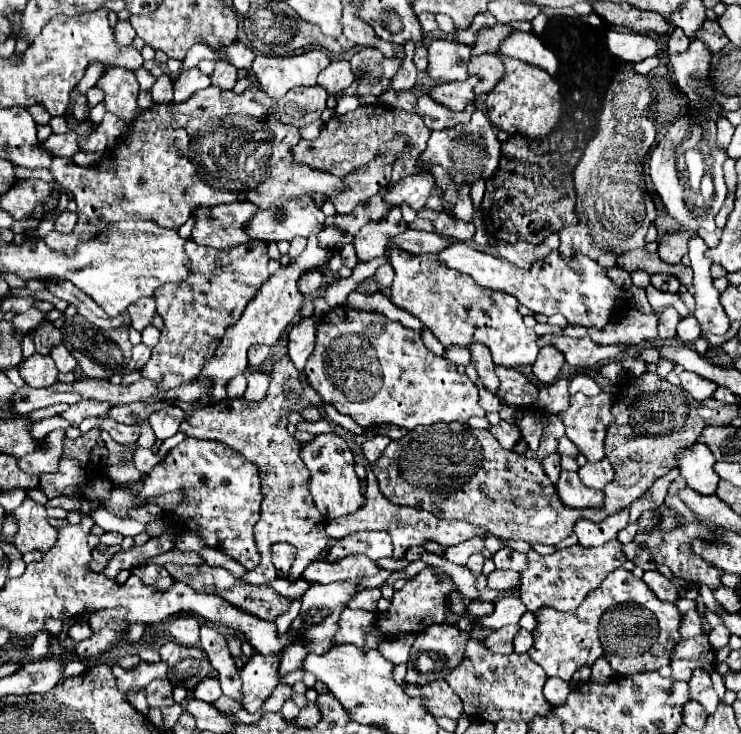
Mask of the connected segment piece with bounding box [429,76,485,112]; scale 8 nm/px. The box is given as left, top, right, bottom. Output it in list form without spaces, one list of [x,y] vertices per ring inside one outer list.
[[[471,76],[469,80],[465,82],[447,82],[447,84],[441,84],[441,86],[435,86],[429,96],[437,102],[441,102],[443,106],[451,108],[451,110],[465,110],[467,102],[475,102],[477,108],[485,108],[485,102],[481,98],[475,96],[475,86],[477,86],[479,78]]]

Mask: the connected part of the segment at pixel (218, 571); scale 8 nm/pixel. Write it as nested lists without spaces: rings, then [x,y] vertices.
[[[163,564],[163,568],[171,574],[171,578],[175,582],[185,582],[189,584],[195,592],[207,592],[207,594],[217,594],[221,598],[225,598],[227,602],[231,602],[233,606],[239,606],[243,612],[247,614],[253,614],[261,620],[267,620],[267,622],[275,622],[275,618],[283,612],[287,612],[289,608],[289,598],[283,598],[279,596],[269,584],[249,584],[241,578],[235,578],[229,570],[225,568],[213,568],[213,566],[207,566],[207,564],[201,564],[201,566],[177,566],[177,564]]]

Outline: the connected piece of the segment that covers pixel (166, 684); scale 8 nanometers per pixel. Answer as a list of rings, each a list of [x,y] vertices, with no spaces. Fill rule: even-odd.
[[[153,680],[147,688],[145,688],[145,694],[147,694],[147,704],[149,704],[149,710],[151,708],[167,708],[167,706],[173,706],[173,684],[169,680]]]

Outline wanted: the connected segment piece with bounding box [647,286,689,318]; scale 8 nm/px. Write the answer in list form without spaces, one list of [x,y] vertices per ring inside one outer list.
[[[647,286],[647,298],[649,298],[649,304],[651,304],[655,310],[665,308],[665,306],[674,306],[682,318],[689,316],[687,307],[681,300],[679,300],[679,296],[675,296],[675,294],[659,292],[657,288]]]

